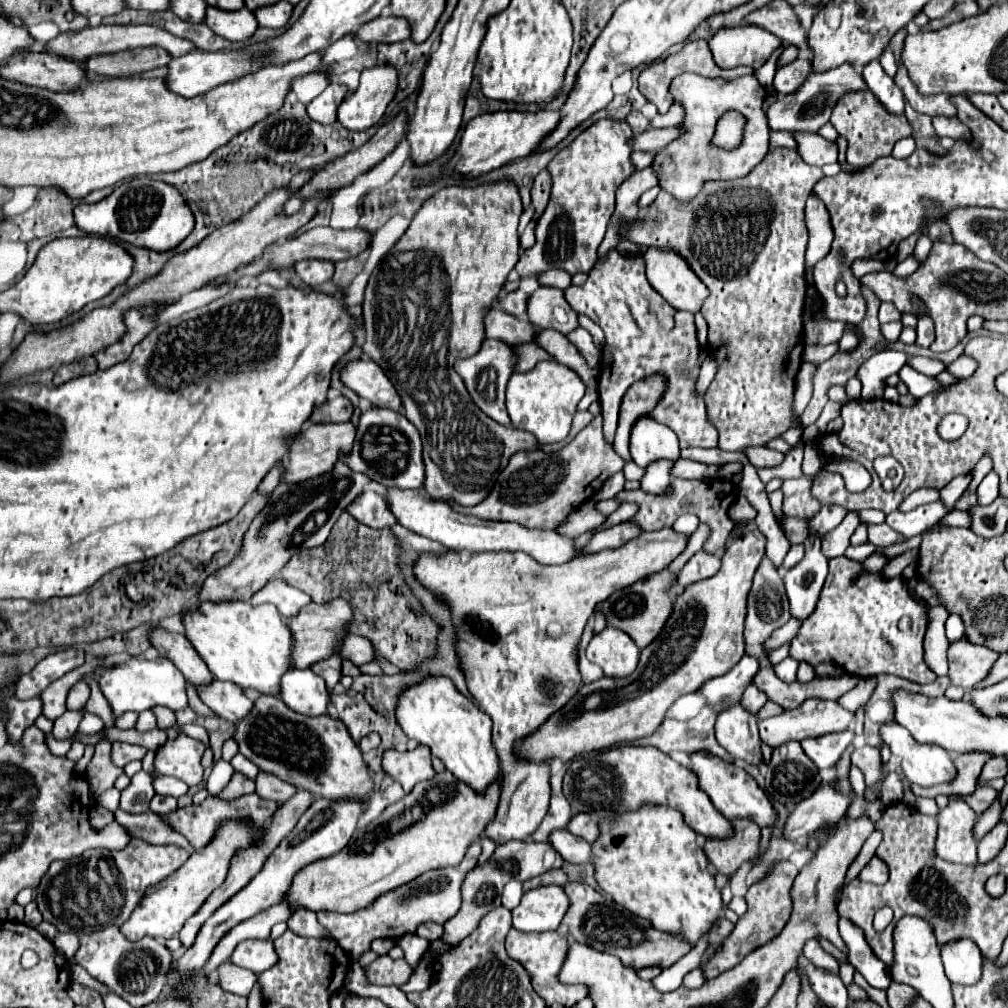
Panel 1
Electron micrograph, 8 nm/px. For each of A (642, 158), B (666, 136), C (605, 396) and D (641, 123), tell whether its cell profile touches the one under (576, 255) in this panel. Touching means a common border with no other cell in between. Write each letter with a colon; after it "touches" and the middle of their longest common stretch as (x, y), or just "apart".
A: touches (631, 161)
B: touches (627, 142)
C: touches (593, 265)
D: touches (629, 126)

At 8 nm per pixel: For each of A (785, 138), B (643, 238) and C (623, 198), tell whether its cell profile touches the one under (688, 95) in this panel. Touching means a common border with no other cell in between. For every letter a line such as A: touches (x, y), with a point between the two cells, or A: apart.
A: touches (769, 140)
B: touches (713, 180)
C: touches (655, 175)

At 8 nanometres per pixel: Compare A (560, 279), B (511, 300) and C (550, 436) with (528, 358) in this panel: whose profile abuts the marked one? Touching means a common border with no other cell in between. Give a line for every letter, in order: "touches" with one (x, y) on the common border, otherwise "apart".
A: apart
B: apart
C: touches (533, 367)

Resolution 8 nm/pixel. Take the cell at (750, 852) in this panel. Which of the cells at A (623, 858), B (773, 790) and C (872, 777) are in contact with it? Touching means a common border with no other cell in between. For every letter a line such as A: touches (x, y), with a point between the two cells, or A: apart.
A: touches (706, 855)
B: apart
C: apart

